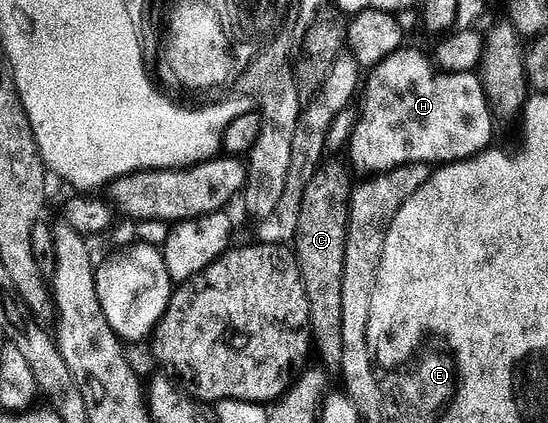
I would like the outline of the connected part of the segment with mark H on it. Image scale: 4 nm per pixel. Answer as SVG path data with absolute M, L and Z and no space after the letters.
M400 48L373 66L363 82L359 105L360 118L357 119L356 126L352 129L352 138L348 141L348 157L358 172L370 173L366 175L389 173L403 165L439 167L454 161L467 161L493 144L492 106L484 94L481 78L475 72L443 72L433 64L429 54L427 57L416 49Z

